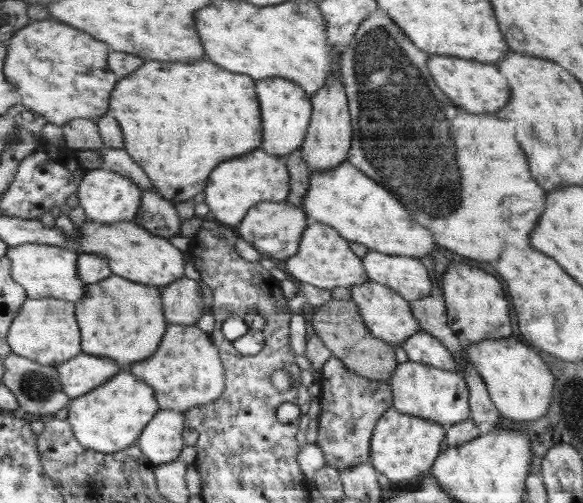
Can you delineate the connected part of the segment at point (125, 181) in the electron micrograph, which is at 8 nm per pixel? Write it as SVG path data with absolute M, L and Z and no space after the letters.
M101 168L88 171L84 181L80 184L78 197L88 219L110 225L128 220L133 221L142 205L143 192L138 184L132 182L126 175Z

